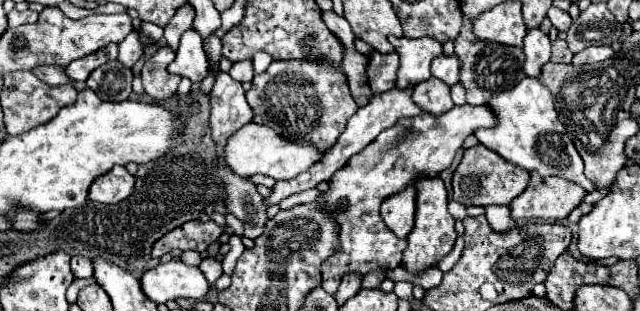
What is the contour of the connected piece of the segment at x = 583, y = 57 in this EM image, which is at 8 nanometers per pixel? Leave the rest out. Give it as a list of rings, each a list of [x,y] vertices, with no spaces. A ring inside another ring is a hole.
[[[588,46],[582,52],[574,54],[572,64],[576,66],[584,66],[584,64],[596,64],[596,62],[604,62],[612,56],[612,48],[610,46]]]

